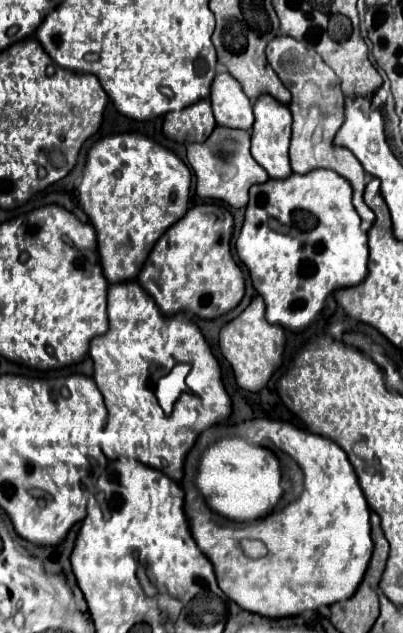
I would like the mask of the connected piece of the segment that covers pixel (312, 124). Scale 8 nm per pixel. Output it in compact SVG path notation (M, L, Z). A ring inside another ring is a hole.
M277 36L267 44L265 50L267 62L277 72L277 76L283 80L283 84L291 90L291 104L289 110L293 114L293 126L291 126L291 168L297 174L307 174L315 168L333 170L353 186L353 206L357 214L361 216L361 228L367 232L375 220L373 210L363 202L363 190L367 186L367 174L363 168L359 168L359 160L351 156L351 152L343 152L343 148L331 148L331 140L335 132L341 128L345 120L345 96L339 86L339 78L323 60L317 56L317 52L311 52L305 44L291 40L289 36Z

